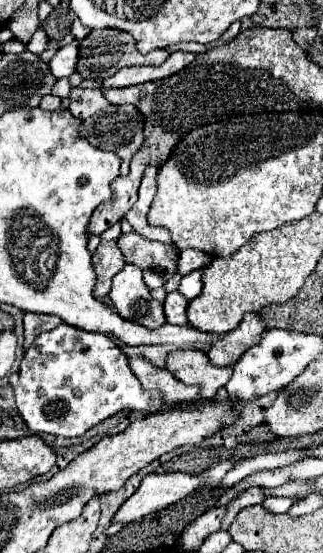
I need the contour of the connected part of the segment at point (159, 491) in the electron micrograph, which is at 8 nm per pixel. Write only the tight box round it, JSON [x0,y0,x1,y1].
[111,460,235,524]

